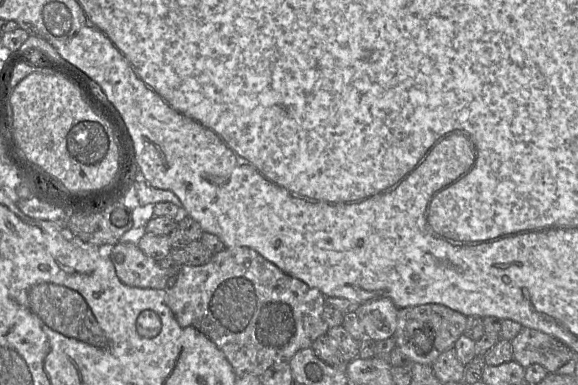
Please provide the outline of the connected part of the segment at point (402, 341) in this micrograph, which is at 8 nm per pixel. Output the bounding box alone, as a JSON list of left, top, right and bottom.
[394,304,467,366]

